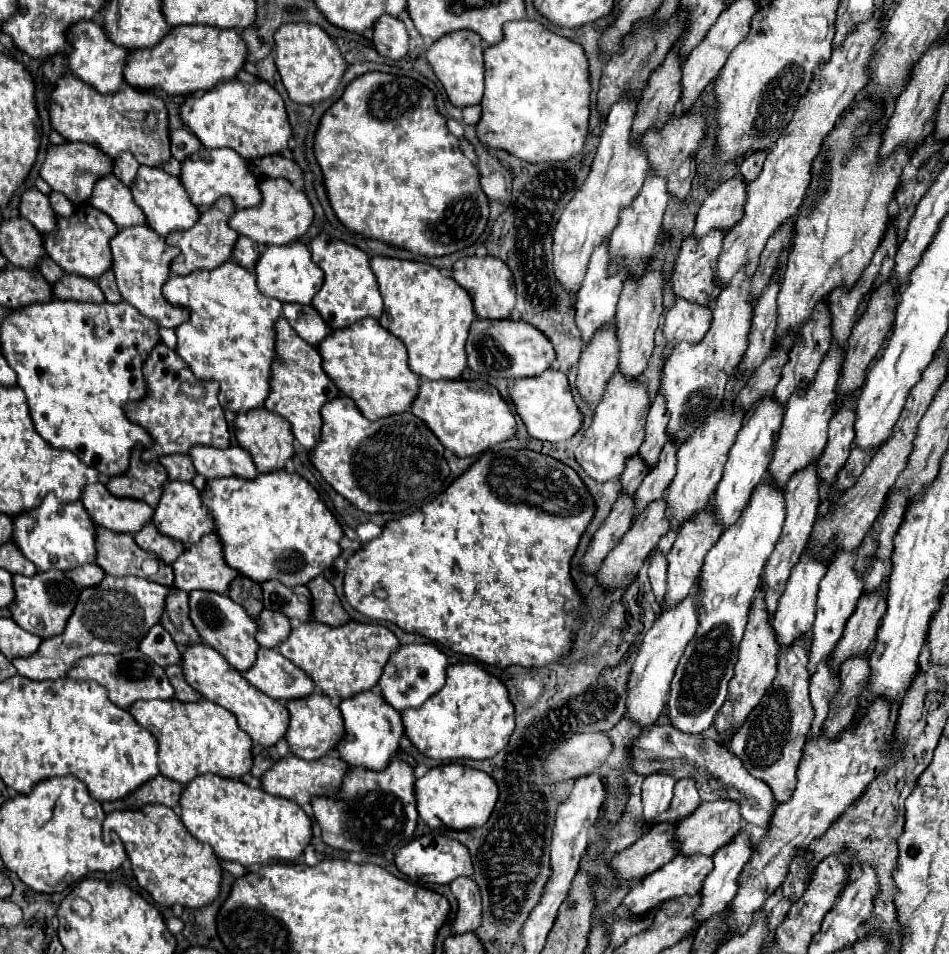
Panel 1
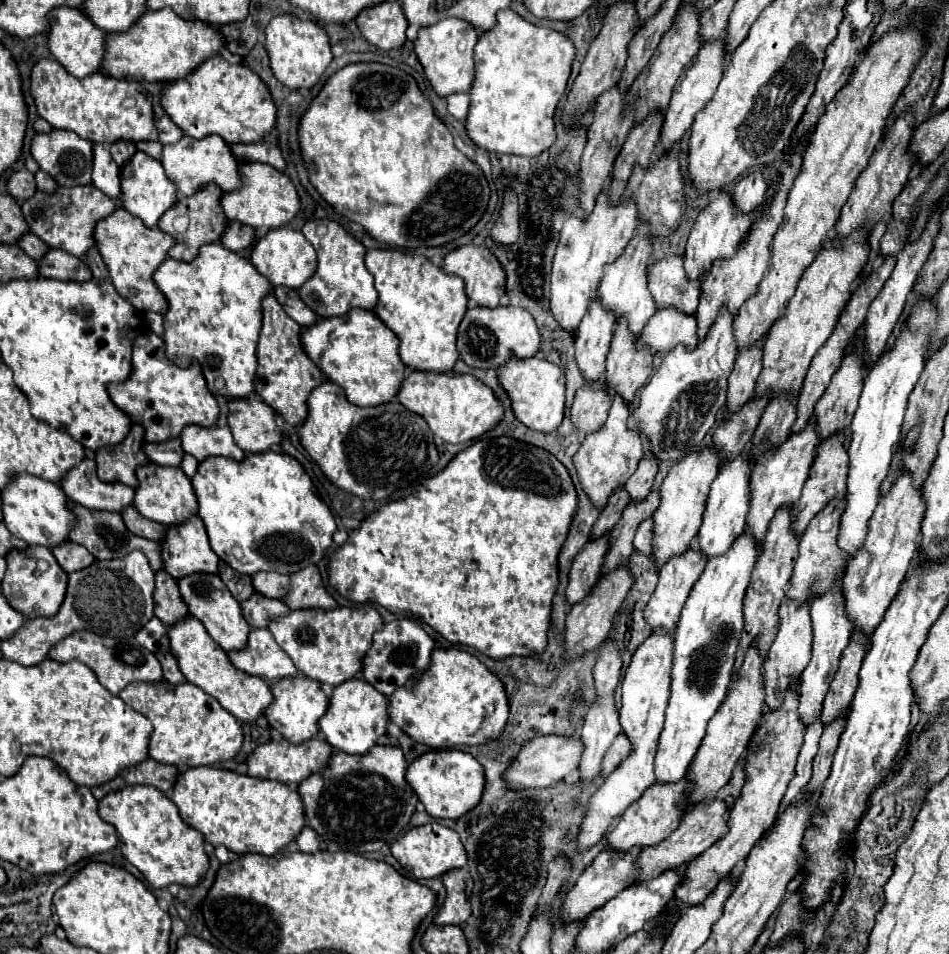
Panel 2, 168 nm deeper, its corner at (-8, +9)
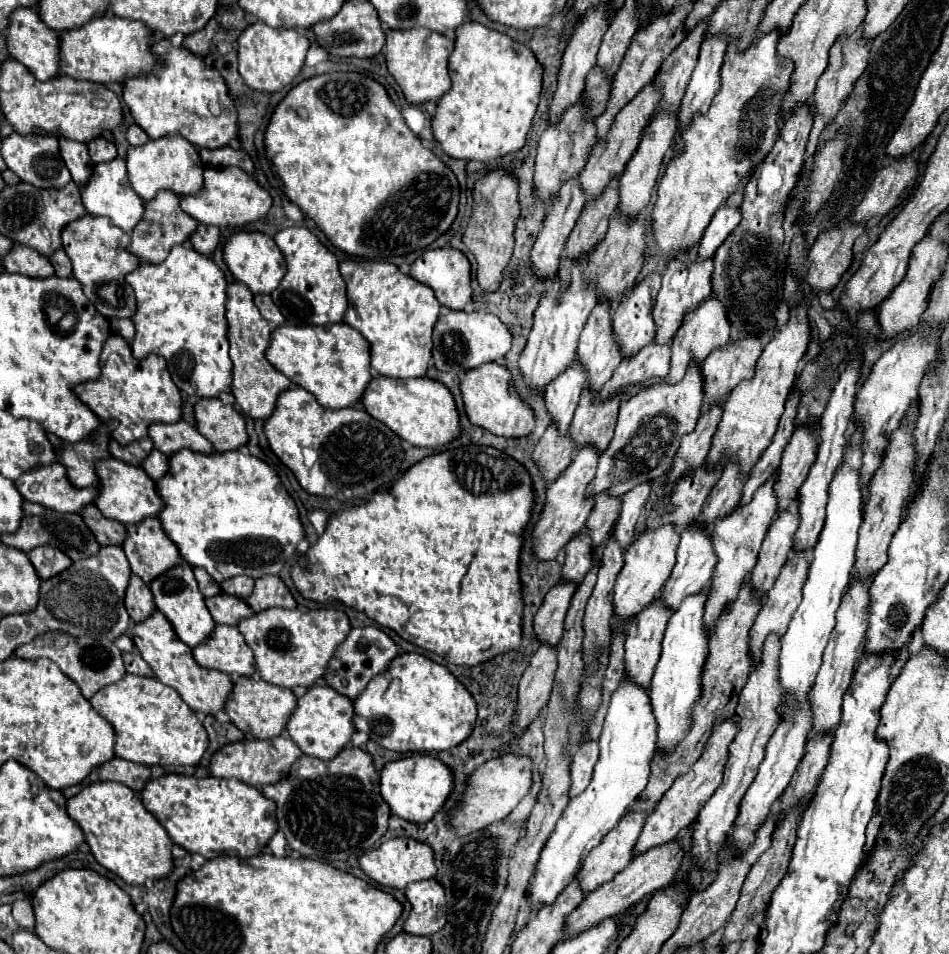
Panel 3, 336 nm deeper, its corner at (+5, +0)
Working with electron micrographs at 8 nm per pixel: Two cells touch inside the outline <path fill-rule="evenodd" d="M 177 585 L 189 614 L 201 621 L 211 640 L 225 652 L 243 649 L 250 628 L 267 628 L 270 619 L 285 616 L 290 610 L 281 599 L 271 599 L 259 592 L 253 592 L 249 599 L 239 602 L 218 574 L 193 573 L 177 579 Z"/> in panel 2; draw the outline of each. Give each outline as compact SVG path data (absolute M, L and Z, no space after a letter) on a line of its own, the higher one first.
M193 573L177 579L181 599L187 604L189 614L201 621L216 645L225 652L243 649L247 643L250 625L242 617L240 602L227 589L218 574Z
M253 592L249 599L240 601L242 617L250 628L267 628L270 619L289 613L289 606L281 599L271 599L259 592Z

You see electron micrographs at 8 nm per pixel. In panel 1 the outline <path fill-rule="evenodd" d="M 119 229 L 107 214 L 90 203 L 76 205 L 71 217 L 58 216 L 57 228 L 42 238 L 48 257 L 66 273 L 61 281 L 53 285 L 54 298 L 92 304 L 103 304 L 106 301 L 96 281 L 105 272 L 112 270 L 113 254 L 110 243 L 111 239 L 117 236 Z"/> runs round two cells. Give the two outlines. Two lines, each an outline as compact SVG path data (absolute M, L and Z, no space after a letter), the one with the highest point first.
M90 203L76 205L73 216L58 216L57 228L43 235L44 248L48 257L59 265L65 273L77 274L98 280L105 272L112 270L113 254L110 250L111 239L117 236L120 228L101 210Z
M69 273L53 285L53 295L58 300L73 300L74 302L103 304L106 301L96 280Z

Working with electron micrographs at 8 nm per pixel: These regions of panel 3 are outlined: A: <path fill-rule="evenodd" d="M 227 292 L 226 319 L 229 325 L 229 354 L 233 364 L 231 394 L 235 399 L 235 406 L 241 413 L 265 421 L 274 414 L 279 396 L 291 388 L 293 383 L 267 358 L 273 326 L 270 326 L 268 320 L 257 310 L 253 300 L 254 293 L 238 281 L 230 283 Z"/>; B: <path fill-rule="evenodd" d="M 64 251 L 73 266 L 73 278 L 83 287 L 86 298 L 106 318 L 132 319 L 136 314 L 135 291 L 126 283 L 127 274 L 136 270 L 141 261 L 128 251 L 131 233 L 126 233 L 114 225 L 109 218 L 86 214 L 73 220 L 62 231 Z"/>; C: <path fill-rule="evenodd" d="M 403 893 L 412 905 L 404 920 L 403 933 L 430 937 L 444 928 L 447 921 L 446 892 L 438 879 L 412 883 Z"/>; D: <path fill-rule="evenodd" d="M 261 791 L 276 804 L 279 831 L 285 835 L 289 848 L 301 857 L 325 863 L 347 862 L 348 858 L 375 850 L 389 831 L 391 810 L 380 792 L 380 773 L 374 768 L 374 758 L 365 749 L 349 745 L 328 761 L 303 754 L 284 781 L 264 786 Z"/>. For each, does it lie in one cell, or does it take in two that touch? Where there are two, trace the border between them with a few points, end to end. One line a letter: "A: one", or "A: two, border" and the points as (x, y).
A: one
B: one
C: one
D: one

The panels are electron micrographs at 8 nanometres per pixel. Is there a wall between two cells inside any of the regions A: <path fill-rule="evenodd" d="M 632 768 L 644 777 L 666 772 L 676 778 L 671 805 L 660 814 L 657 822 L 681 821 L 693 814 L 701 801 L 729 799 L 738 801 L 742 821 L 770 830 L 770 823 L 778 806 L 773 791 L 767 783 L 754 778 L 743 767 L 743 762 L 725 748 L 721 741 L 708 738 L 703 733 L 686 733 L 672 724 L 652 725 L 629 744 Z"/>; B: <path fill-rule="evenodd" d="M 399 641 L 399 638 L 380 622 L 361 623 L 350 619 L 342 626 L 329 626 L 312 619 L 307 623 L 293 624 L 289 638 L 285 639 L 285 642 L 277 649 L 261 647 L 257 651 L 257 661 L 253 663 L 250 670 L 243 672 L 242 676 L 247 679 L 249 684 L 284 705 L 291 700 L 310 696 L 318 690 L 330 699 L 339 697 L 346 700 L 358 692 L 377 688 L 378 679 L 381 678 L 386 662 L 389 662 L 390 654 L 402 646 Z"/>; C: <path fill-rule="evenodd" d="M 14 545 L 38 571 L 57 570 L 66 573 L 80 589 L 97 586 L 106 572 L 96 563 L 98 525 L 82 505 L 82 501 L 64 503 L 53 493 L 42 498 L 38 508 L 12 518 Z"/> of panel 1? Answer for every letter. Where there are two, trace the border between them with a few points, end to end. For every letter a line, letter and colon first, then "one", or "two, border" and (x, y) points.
A: two, border (676, 780), (681, 777), (690, 776), (695, 782), (698, 794), (702, 800)
B: two, border (275, 649), (300, 667), (315, 684), (317, 690)
C: two, border (95, 563), (85, 563), (65, 572)

